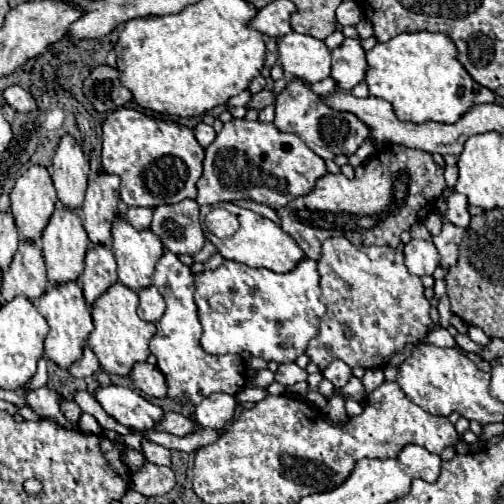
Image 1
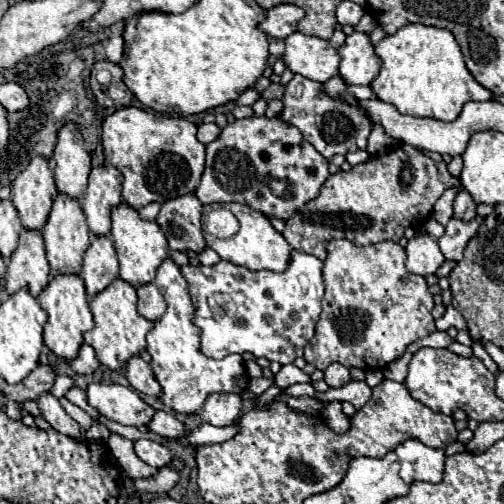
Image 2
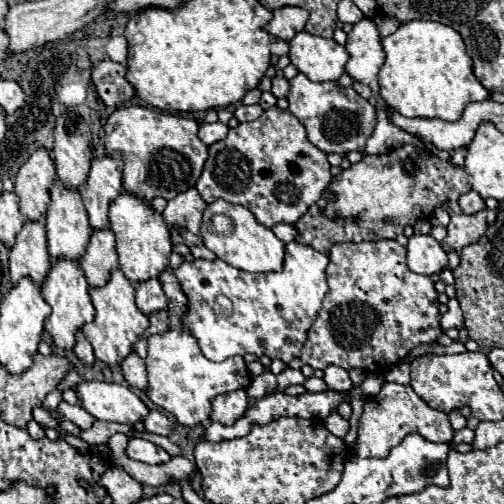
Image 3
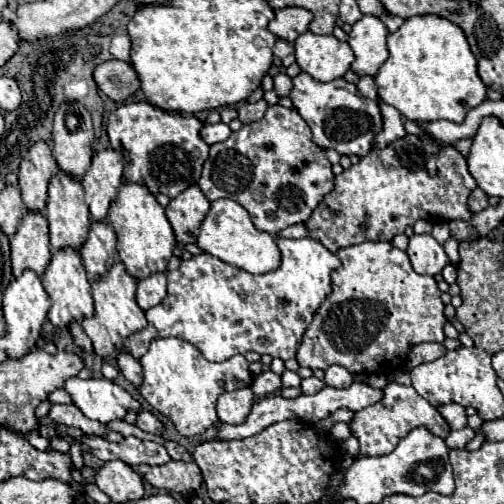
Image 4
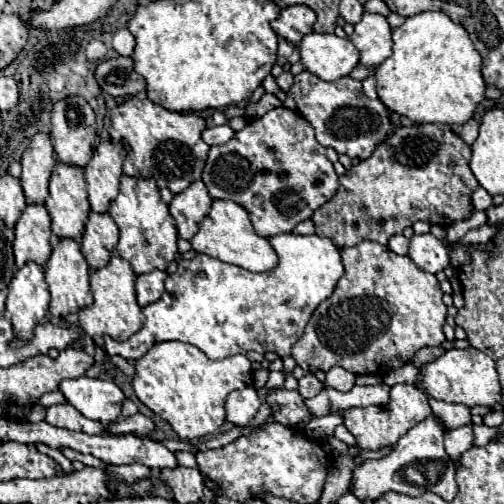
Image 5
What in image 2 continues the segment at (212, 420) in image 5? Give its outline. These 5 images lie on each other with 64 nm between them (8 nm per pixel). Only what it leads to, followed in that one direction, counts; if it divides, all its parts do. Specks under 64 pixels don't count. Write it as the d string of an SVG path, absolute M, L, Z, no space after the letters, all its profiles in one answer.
M168 258L156 272L156 286L166 298L168 310L154 324L146 336L146 350L152 356L150 368L156 376L156 382L162 386L158 400L172 408L176 414L200 414L206 398L214 392L244 392L248 386L246 366L240 354L226 356L222 360L212 360L200 352L200 332L192 324L194 306L188 296L188 284L180 276L180 268Z

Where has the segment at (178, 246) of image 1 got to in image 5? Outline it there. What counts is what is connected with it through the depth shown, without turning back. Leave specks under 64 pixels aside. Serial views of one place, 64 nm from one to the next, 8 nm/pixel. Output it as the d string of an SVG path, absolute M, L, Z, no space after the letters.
M202 180L192 182L184 192L176 194L176 198L170 202L170 214L176 220L180 238L190 240L196 234L198 222L208 214L210 204L212 198Z

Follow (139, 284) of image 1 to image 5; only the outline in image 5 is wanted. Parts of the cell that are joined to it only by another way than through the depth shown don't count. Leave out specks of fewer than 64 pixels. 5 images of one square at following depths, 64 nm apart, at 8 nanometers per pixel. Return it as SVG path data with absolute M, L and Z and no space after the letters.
M122 174L120 178L120 194L112 200L108 214L118 224L120 240L118 240L118 254L130 262L136 274L146 274L152 270L166 270L168 264L176 258L176 242L178 242L178 228L174 218L170 216L168 204L160 198L160 188L152 178L132 178Z

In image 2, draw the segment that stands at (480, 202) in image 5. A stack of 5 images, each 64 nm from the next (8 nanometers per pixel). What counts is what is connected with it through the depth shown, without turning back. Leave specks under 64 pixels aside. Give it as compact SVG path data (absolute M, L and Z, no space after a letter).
M458 192L456 200L454 200L454 216L456 218L472 220L476 216L476 208L478 208L478 204L474 202L474 198L468 192Z

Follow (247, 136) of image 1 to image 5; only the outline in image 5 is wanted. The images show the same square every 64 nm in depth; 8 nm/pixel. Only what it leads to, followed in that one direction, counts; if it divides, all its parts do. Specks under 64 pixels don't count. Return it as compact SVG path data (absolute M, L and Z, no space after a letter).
M274 108L262 118L248 122L228 144L210 146L202 180L212 198L224 198L240 204L250 214L254 232L264 238L292 232L298 222L308 220L314 210L326 204L338 190L338 174L334 172L332 162L326 158L326 148L318 144L312 124L288 108Z

